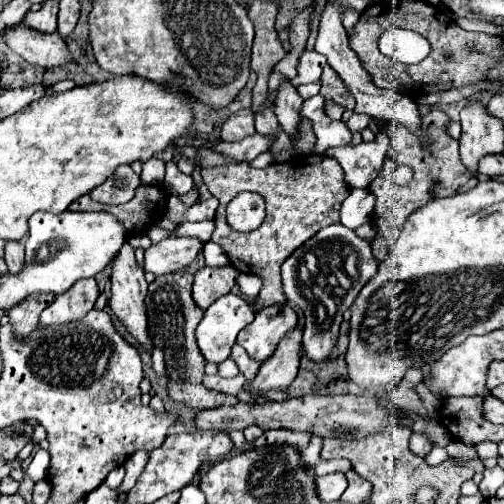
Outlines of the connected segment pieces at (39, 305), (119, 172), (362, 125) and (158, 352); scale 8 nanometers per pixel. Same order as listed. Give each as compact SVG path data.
M32 293L24 301L20 301L16 307L12 307L8 315L16 335L24 337L30 331L34 331L38 327L40 313L50 305L52 299L54 299L54 293Z
M120 165L112 177L108 177L102 185L90 191L90 197L98 203L120 205L134 197L138 185L140 185L140 177L132 171L132 167Z
M354 113L347 122L347 126L352 133L361 132L368 127L371 117L368 115Z
M162 345L154 347L154 350L152 352L152 364L154 371L156 371L158 375L165 375L166 366L164 361L164 350Z

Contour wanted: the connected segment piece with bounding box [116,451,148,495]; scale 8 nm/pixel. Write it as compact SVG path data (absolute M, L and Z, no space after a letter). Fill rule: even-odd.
M136 451L136 453L124 463L126 477L124 477L122 487L116 489L120 495L126 493L126 491L130 491L130 489L136 485L136 481L138 481L138 477L140 477L140 473L144 471L146 463L148 463L148 451Z

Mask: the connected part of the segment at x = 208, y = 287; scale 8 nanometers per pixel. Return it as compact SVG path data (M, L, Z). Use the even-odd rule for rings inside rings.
M230 265L226 267L204 267L194 275L194 285L192 285L192 297L194 303L200 309L208 309L216 299L220 299L224 293L228 293L234 283L236 277L240 273L236 269L232 269Z

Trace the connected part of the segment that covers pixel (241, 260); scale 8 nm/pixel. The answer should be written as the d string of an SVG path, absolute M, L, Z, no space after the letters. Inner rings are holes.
M300 155L288 159L286 163L272 163L264 169L256 169L248 163L208 167L202 169L202 179L206 179L206 187L220 201L214 217L216 229L212 241L224 249L232 267L236 267L240 273L254 273L264 281L258 297L254 299L253 307L256 311L286 301L282 291L280 265L304 241L308 241L308 237L316 235L320 229L332 223L338 223L340 205L350 195L350 189L342 183L344 171L340 169L340 163L326 155ZM242 191L254 191L262 195L266 203L266 217L252 233L238 233L226 221L226 205Z

